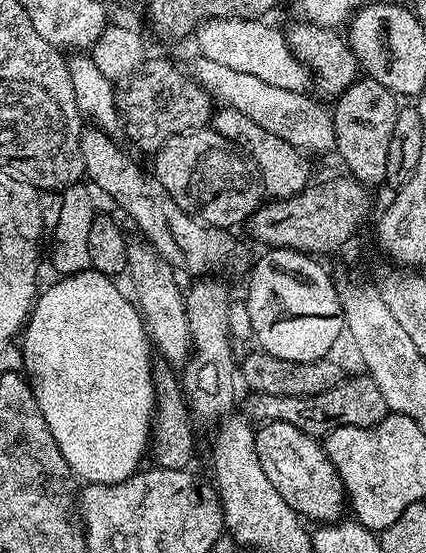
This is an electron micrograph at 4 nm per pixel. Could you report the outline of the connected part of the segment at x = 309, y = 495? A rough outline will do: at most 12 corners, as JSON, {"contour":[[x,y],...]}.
{"contour":[[266,421],[266,479],[301,518],[345,516],[344,484],[317,438]]}

